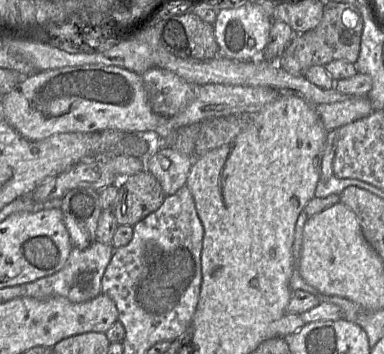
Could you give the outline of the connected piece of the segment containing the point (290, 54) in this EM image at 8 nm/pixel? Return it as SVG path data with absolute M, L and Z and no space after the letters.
M324 1L324 12L320 24L302 34L294 34L279 59L279 66L293 75L304 76L312 66L325 66L333 60L355 63L360 54L364 21L360 9L351 4Z

